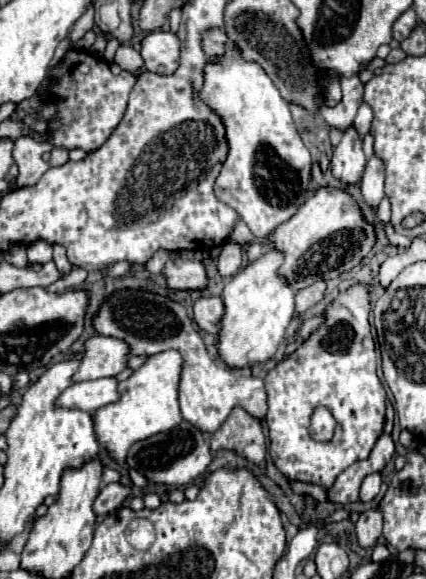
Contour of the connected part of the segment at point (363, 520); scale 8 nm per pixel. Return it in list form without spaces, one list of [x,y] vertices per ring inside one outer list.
[[[373,505],[371,509],[363,511],[355,523],[355,531],[357,531],[357,541],[361,547],[373,547],[381,535],[381,527],[383,527],[383,515],[379,505]]]

